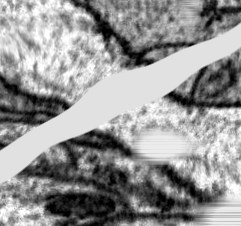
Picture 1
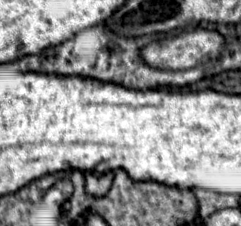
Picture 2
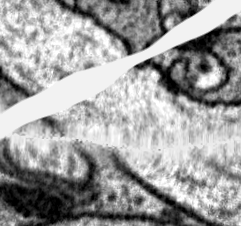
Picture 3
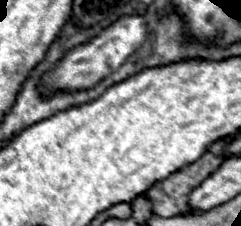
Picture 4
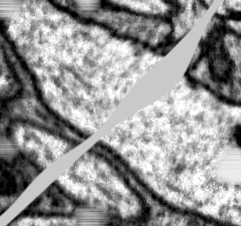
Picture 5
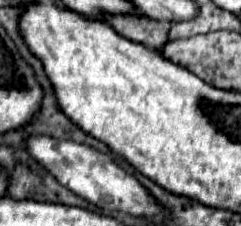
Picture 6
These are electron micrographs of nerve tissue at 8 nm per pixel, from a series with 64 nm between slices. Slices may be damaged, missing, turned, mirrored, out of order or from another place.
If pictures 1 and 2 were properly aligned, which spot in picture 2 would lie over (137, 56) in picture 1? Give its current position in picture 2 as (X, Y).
(120, 165)

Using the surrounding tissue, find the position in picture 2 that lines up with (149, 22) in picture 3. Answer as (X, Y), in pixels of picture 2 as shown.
(118, 212)

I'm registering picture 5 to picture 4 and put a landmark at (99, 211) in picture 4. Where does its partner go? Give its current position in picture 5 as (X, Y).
(212, 97)

